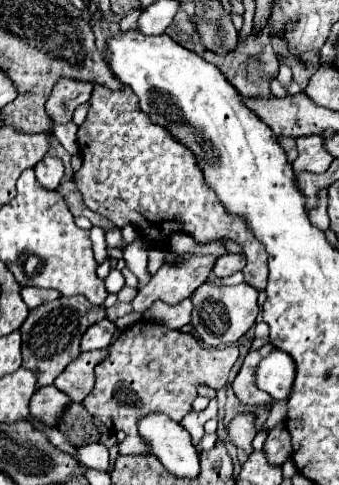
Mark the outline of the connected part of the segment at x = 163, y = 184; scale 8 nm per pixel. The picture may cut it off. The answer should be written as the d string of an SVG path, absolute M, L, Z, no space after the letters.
M94 87L86 121L78 127L76 135L82 167L74 175L74 183L90 211L110 219L120 229L134 225L140 237L166 251L164 263L168 265L176 265L184 259L170 251L168 241L172 233L186 233L198 245L216 239L236 241L248 259L242 269L244 281L256 291L266 289L268 265L262 243L252 235L242 217L228 213L218 201L216 193L206 185L194 153L140 111L136 95L130 95L130 87L126 87L126 91Z

